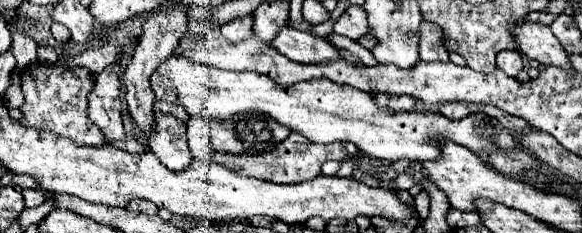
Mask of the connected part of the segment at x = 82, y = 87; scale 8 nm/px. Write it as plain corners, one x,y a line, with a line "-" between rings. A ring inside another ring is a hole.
33,61
21,71
21,91
25,95
25,103
21,105
23,117
19,123
23,127
47,129
57,133
59,137
71,137
77,145
103,145
103,133
99,127
87,117
87,93
93,89
93,79
89,69
85,67
61,67
47,65
41,61

